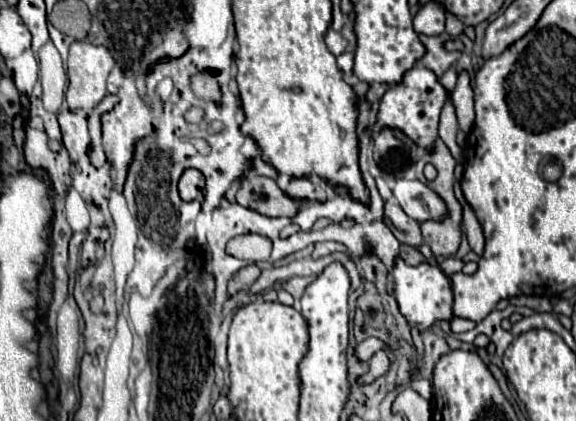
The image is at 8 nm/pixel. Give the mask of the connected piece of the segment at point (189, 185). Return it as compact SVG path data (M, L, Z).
M187 168L181 178L179 178L179 196L187 202L201 198L201 192L205 188L205 176L195 170L195 168Z

